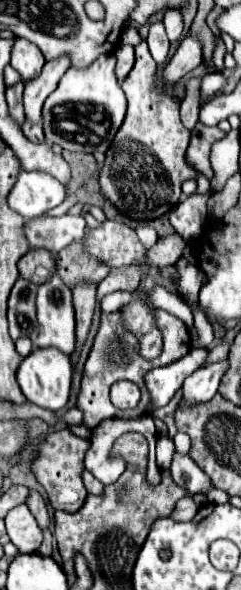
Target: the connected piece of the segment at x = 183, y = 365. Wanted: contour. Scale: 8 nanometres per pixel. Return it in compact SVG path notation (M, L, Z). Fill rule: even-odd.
M192 347L192 351L184 355L184 359L178 359L168 367L152 369L146 375L146 385L152 395L152 411L164 407L174 397L174 393L182 387L184 379L204 365L204 359L206 359L206 349Z

